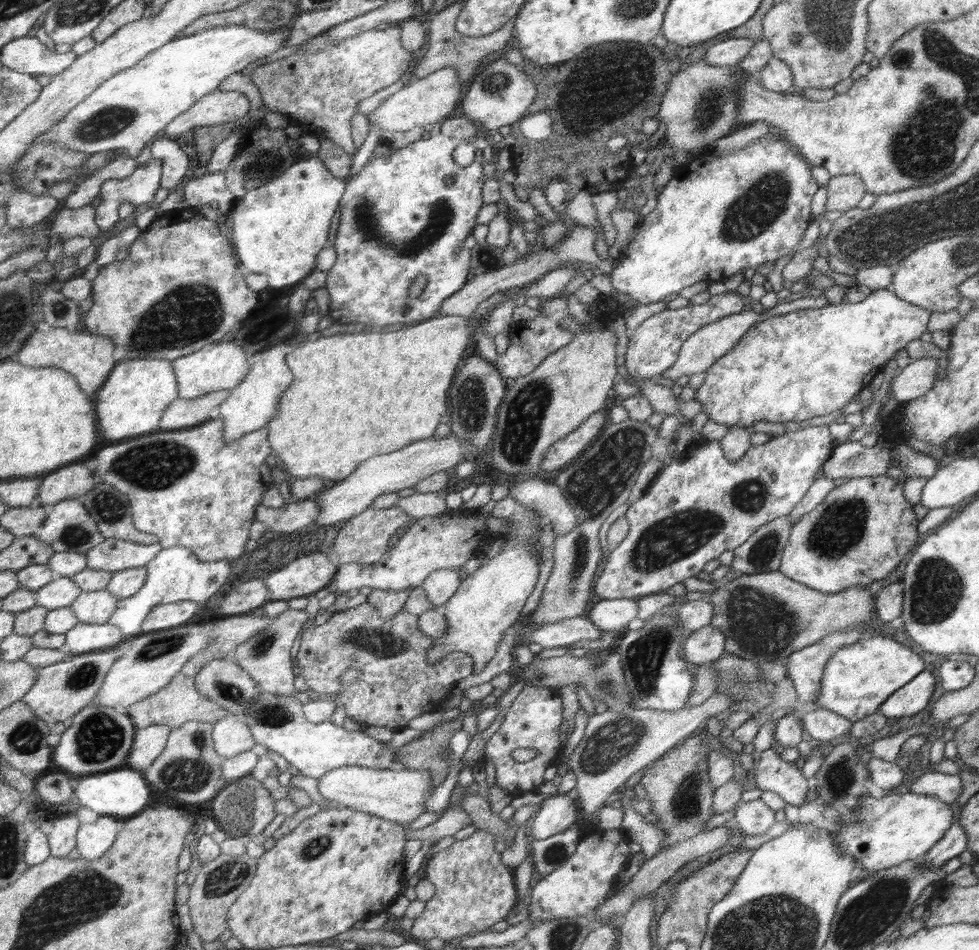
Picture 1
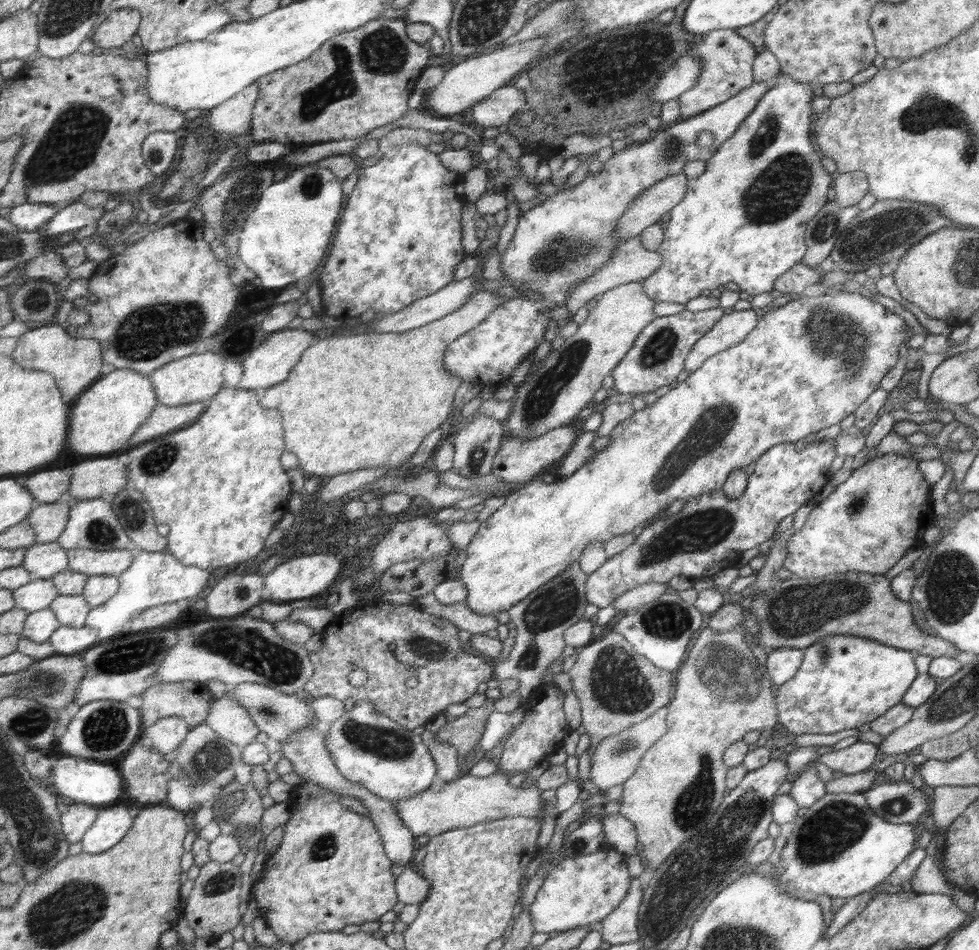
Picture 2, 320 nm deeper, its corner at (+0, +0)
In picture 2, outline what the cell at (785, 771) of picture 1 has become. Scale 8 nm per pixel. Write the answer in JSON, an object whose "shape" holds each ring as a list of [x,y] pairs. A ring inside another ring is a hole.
{"shape":[[[815,769],[800,771],[791,780],[792,788],[788,794],[799,808],[810,808],[817,800],[826,796],[825,782],[818,777]]]}

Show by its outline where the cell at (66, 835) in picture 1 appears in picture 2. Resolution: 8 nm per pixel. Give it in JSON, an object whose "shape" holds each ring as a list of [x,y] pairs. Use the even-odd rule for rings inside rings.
{"shape":[[[74,804],[74,806],[70,806],[68,812],[64,812],[62,819],[60,819],[64,838],[70,844],[82,841],[86,831],[96,821],[97,815],[98,808],[94,808],[94,806],[88,806],[88,804]]]}

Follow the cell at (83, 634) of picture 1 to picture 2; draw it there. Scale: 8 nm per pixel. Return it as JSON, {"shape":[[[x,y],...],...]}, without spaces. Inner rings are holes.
{"shape":[[[85,624],[80,628],[60,625],[47,641],[54,646],[54,652],[56,655],[80,654],[86,649],[89,649],[99,643],[97,640],[97,630],[90,626],[86,626]]]}

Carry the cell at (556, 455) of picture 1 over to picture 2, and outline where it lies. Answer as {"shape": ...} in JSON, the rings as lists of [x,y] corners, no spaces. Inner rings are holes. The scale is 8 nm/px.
{"shape":[[[568,425],[555,428],[528,440],[518,437],[504,437],[503,443],[496,453],[496,458],[494,458],[491,473],[504,482],[515,482],[519,485],[528,484],[534,474],[544,472],[546,466],[554,465],[556,460],[564,458],[574,446],[575,440],[576,430]]]}

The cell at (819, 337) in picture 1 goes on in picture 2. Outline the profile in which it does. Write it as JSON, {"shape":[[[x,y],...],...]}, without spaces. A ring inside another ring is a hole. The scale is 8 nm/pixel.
{"shape":[[[825,292],[820,296],[808,297],[801,295],[801,298],[790,301],[778,308],[769,308],[763,311],[759,324],[755,330],[743,341],[736,344],[736,347],[727,348],[726,351],[715,355],[695,372],[687,374],[680,381],[680,384],[672,386],[669,392],[659,398],[652,405],[647,405],[645,409],[635,412],[630,418],[623,420],[609,434],[611,442],[603,450],[598,452],[596,458],[580,468],[575,475],[568,478],[558,478],[556,481],[547,484],[546,482],[530,481],[528,484],[519,485],[513,493],[506,496],[506,501],[486,520],[480,523],[478,532],[467,541],[467,557],[462,562],[460,570],[460,581],[468,588],[469,594],[465,603],[476,612],[482,615],[500,614],[518,604],[520,600],[526,599],[531,592],[539,589],[549,580],[563,574],[573,562],[577,562],[585,551],[585,548],[593,542],[606,542],[615,536],[633,532],[637,526],[646,526],[655,519],[665,514],[666,509],[674,500],[691,500],[702,496],[705,492],[722,489],[727,482],[728,476],[738,471],[746,469],[750,464],[756,463],[760,456],[769,448],[782,443],[800,444],[804,442],[804,437],[808,434],[817,433],[834,424],[839,424],[846,416],[854,413],[872,392],[878,390],[881,380],[896,365],[899,360],[899,348],[902,343],[907,343],[912,336],[911,330],[905,320],[898,314],[890,311],[882,304],[853,292]]]}

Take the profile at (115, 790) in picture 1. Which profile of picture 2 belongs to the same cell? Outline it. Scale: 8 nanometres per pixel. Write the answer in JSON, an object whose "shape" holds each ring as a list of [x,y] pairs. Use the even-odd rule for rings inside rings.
{"shape":[[[72,756],[60,758],[52,767],[49,777],[53,781],[53,790],[66,796],[66,798],[70,798],[70,800],[74,800],[74,802],[108,806],[122,792],[122,778],[120,778],[118,770],[114,770],[114,766],[100,764],[100,762],[85,758],[72,758]]]}

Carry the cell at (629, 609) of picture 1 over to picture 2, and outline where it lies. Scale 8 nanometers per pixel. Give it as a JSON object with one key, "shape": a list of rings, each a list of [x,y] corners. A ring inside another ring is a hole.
{"shape":[[[654,580],[640,584],[639,587],[631,588],[630,591],[626,591],[623,595],[620,595],[618,599],[614,600],[612,604],[617,613],[634,612],[638,610],[640,606],[648,604],[660,598],[663,594],[671,591],[669,585],[666,583],[659,583]]]}

